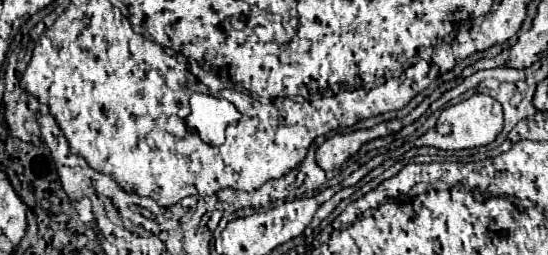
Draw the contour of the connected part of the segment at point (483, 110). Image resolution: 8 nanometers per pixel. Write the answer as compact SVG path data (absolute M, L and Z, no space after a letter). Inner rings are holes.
M474 93L470 99L444 109L440 113L436 127L430 129L426 135L418 137L414 141L414 147L438 147L438 149L450 149L450 151L474 149L474 147L490 145L500 131L502 131L502 105L490 95Z

